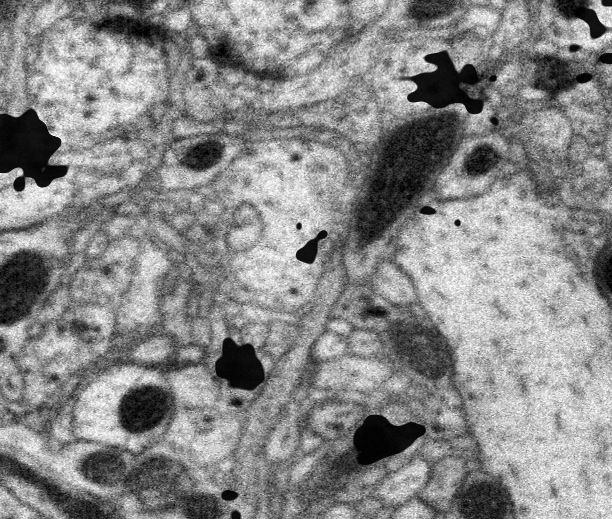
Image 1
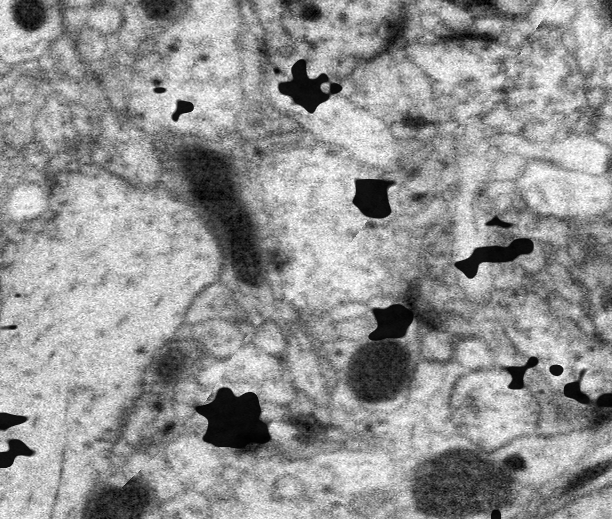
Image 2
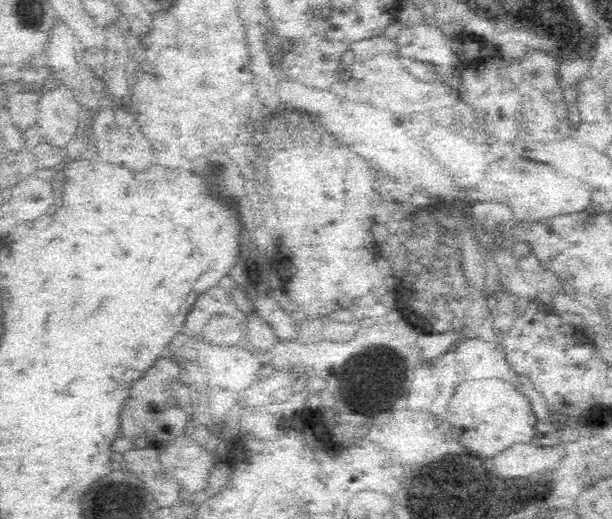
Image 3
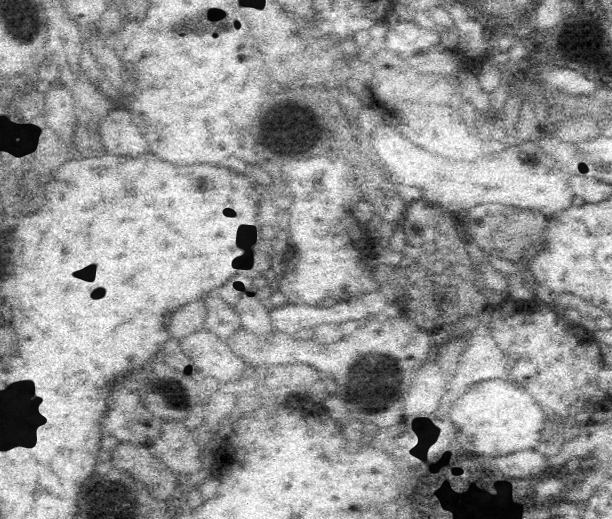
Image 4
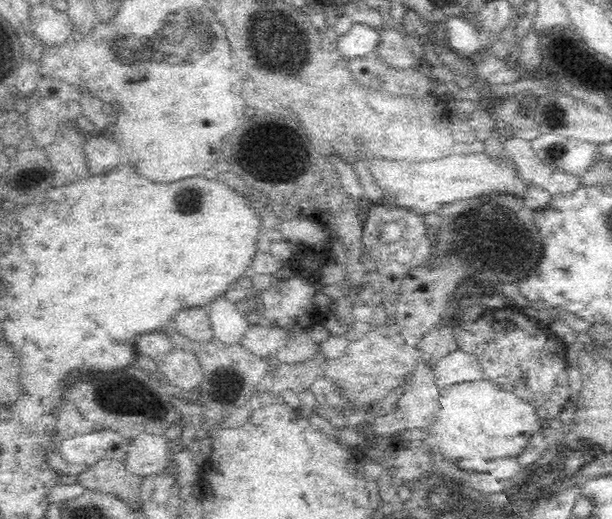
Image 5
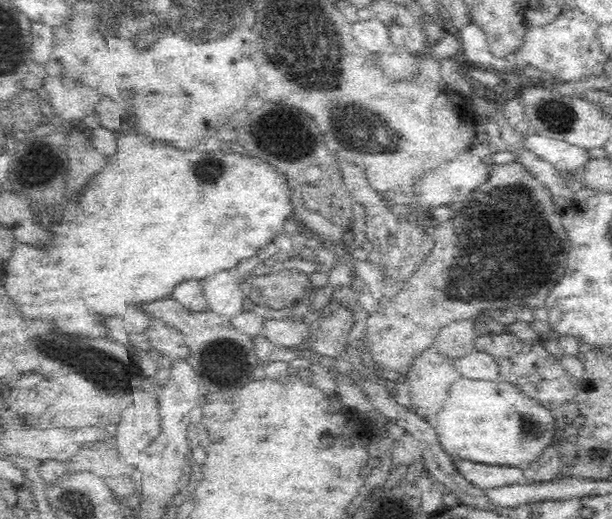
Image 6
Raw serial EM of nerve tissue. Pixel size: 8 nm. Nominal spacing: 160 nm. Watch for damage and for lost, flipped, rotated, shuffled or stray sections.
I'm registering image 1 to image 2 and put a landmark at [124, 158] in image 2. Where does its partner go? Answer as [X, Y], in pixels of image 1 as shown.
[482, 152]

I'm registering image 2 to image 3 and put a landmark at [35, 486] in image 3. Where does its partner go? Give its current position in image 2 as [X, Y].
[30, 492]

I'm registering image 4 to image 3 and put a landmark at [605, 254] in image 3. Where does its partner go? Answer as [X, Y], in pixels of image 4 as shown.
[605, 254]

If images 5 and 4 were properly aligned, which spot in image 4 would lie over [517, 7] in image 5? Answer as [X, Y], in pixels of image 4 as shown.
[550, 5]

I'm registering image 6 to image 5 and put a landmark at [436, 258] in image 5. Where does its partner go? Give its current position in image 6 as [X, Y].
[448, 258]

